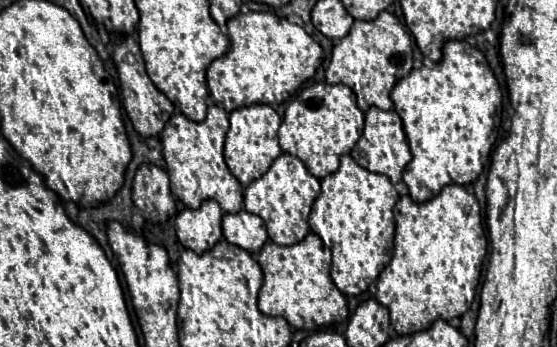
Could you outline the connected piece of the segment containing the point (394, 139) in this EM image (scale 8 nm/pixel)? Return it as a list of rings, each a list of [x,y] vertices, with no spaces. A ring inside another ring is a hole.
[[[372,106],[364,116],[364,132],[362,132],[360,140],[356,142],[354,150],[350,152],[350,156],[362,168],[366,168],[370,172],[376,172],[376,174],[384,174],[384,176],[390,178],[392,184],[398,184],[402,180],[402,172],[404,172],[406,164],[412,160],[400,116],[394,110],[384,112],[384,110],[376,108],[376,106]]]

